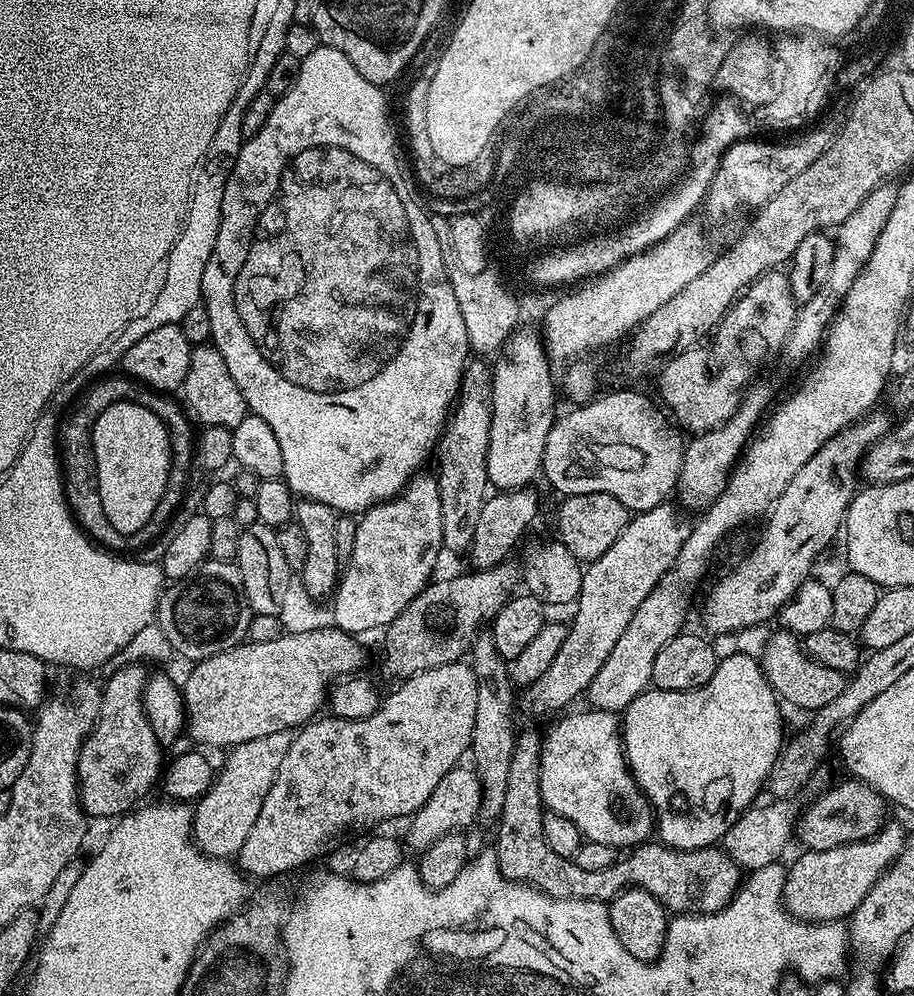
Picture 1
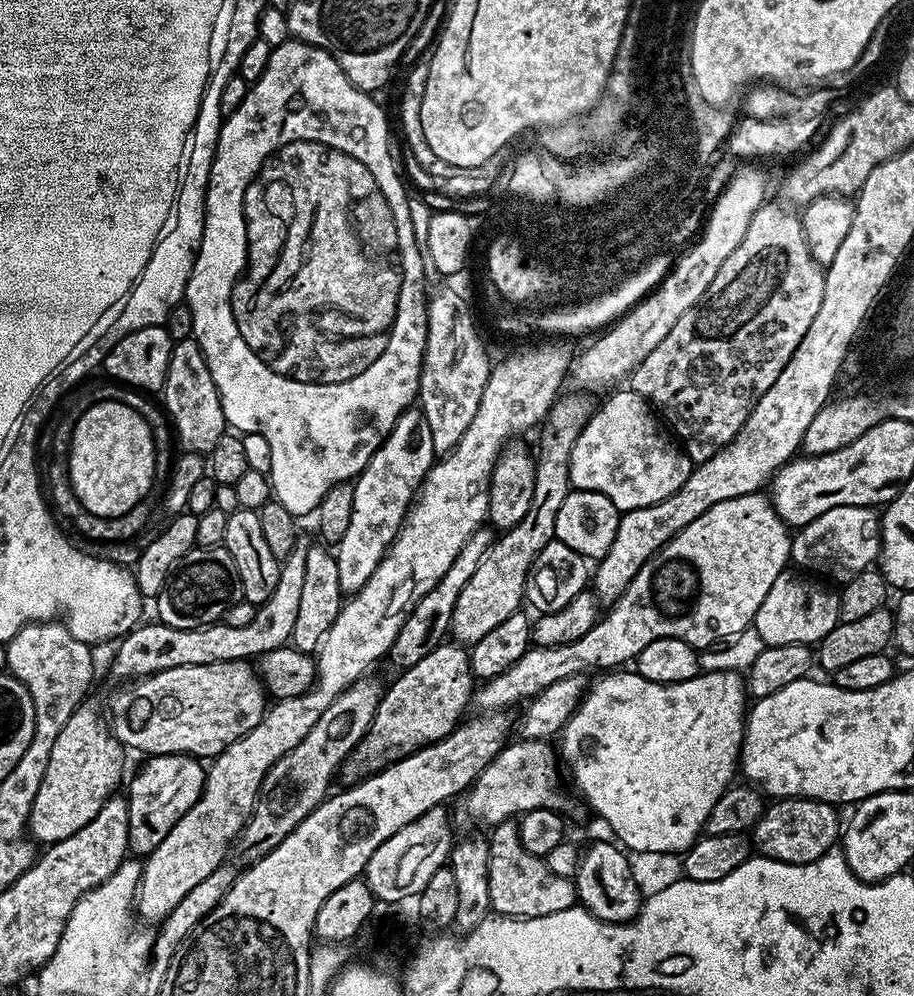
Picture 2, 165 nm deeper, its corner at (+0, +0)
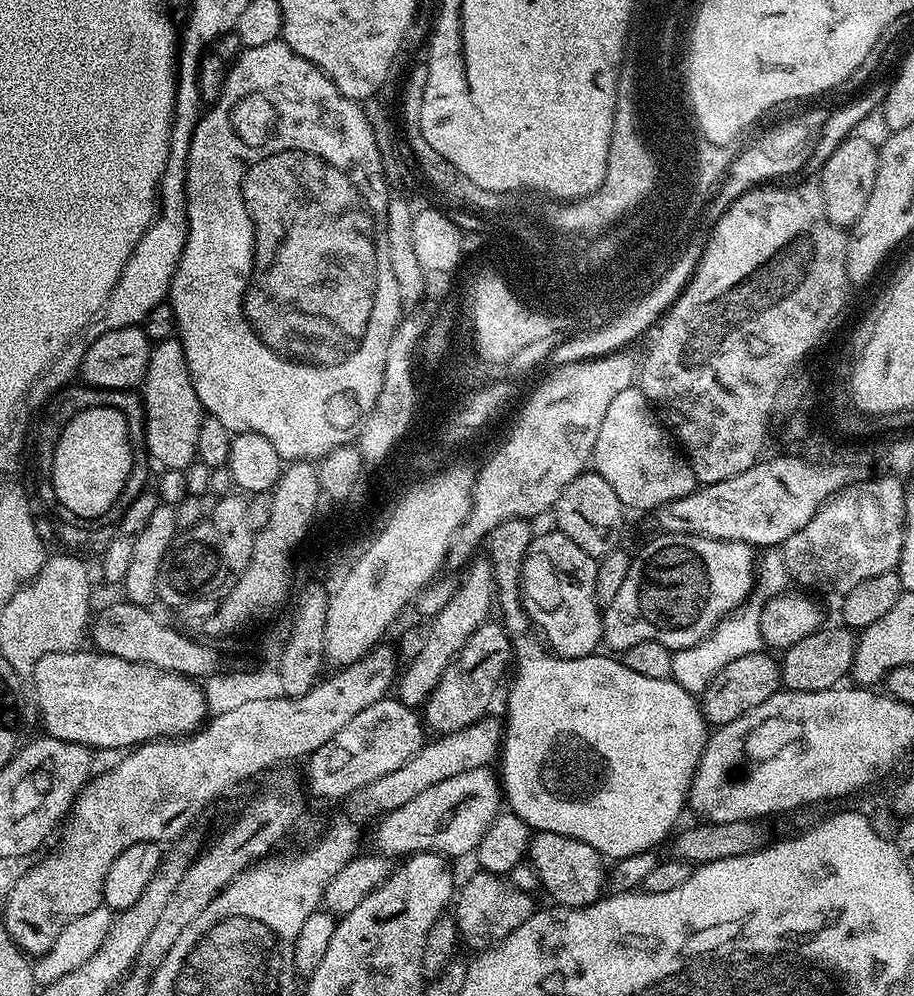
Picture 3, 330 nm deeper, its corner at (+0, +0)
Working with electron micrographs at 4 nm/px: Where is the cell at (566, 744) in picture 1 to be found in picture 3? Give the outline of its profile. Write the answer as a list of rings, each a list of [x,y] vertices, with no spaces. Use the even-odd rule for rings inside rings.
[[[491,767],[466,770],[462,774],[454,774],[454,778],[446,778],[446,782],[430,786],[430,790],[422,790],[418,798],[410,798],[410,802],[402,802],[402,806],[383,813],[377,819],[380,821],[372,832],[372,840],[376,843],[377,853],[394,858],[404,858],[413,852],[439,852],[448,858],[464,856],[467,852],[469,855],[475,853],[482,834],[486,834],[490,822],[494,822],[501,811],[502,785],[497,773]]]

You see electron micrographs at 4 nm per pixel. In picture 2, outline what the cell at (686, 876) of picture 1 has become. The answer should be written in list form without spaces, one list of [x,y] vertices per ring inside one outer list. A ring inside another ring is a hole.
[[[515,819],[502,821],[491,829],[492,836],[487,837],[490,850],[488,866],[488,882],[490,884],[490,908],[497,916],[514,916],[517,918],[538,918],[546,914],[558,914],[558,910],[566,910],[577,903],[576,885],[567,876],[559,876],[548,869],[544,860],[530,854],[526,846],[522,846],[520,829]]]

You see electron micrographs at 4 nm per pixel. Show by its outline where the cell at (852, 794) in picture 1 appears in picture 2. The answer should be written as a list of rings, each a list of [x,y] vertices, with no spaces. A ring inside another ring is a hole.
[[[780,798],[769,803],[751,829],[750,840],[759,855],[769,860],[781,860],[787,864],[805,864],[822,858],[822,854],[833,851],[832,844],[841,839],[842,816],[833,805],[821,800],[797,800]]]

